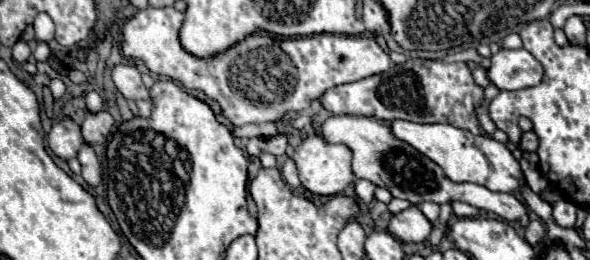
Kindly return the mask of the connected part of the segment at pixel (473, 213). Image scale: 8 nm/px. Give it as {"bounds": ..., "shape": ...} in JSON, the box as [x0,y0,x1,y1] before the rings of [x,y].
{"bounds":[453,201,479,217],"shape":[[[459,201],[453,202],[453,213],[458,217],[476,217],[479,209]]]}

